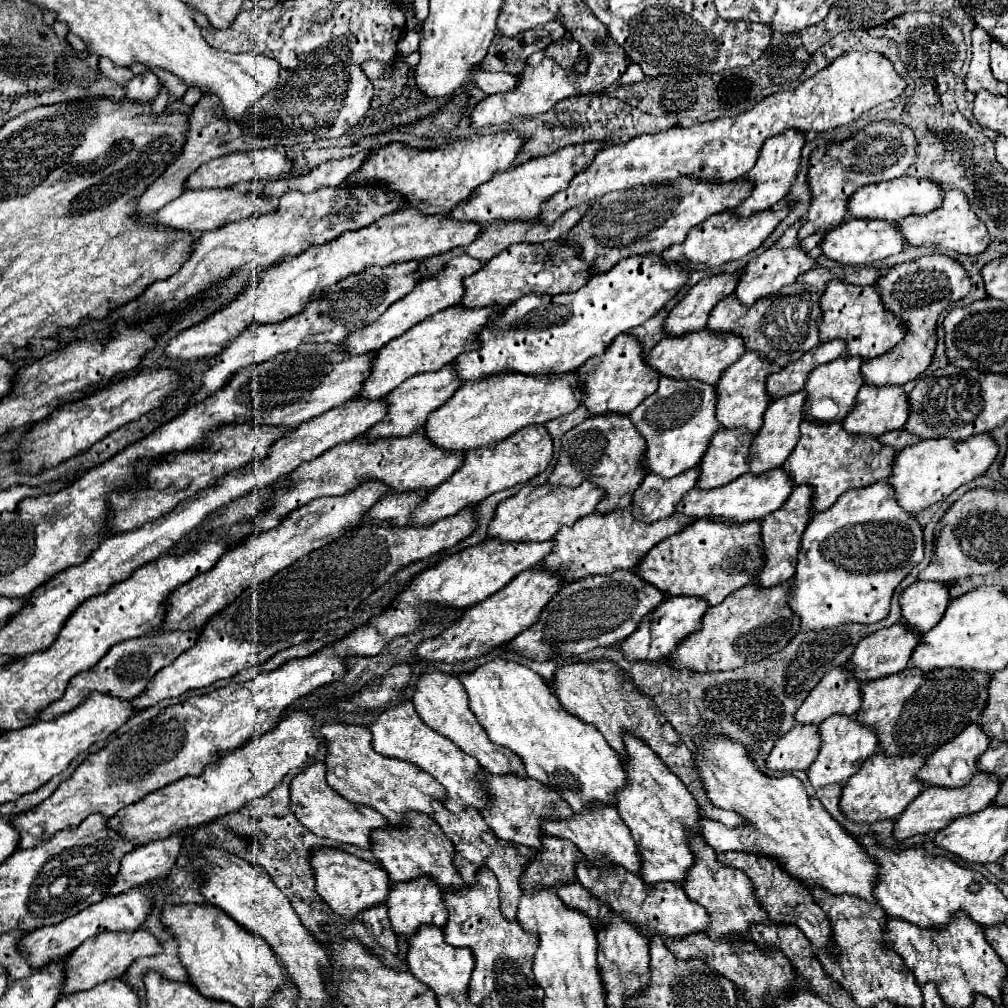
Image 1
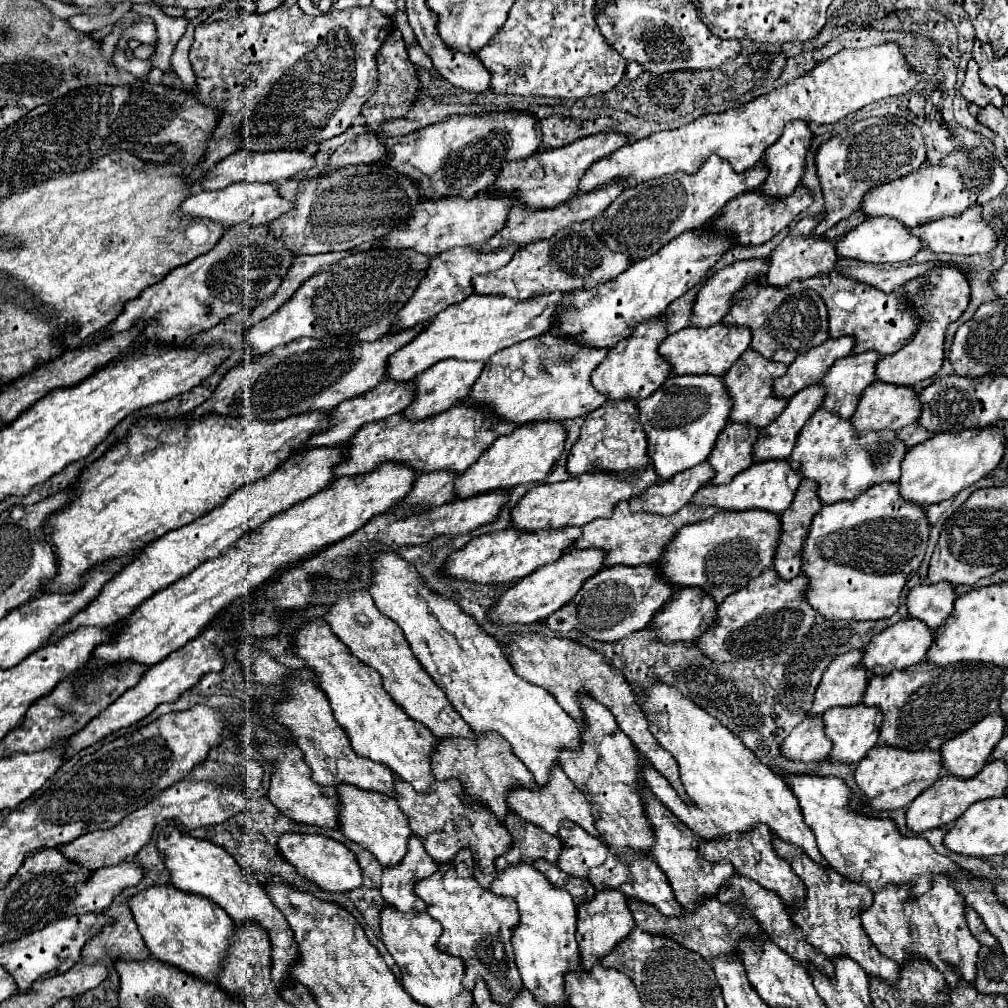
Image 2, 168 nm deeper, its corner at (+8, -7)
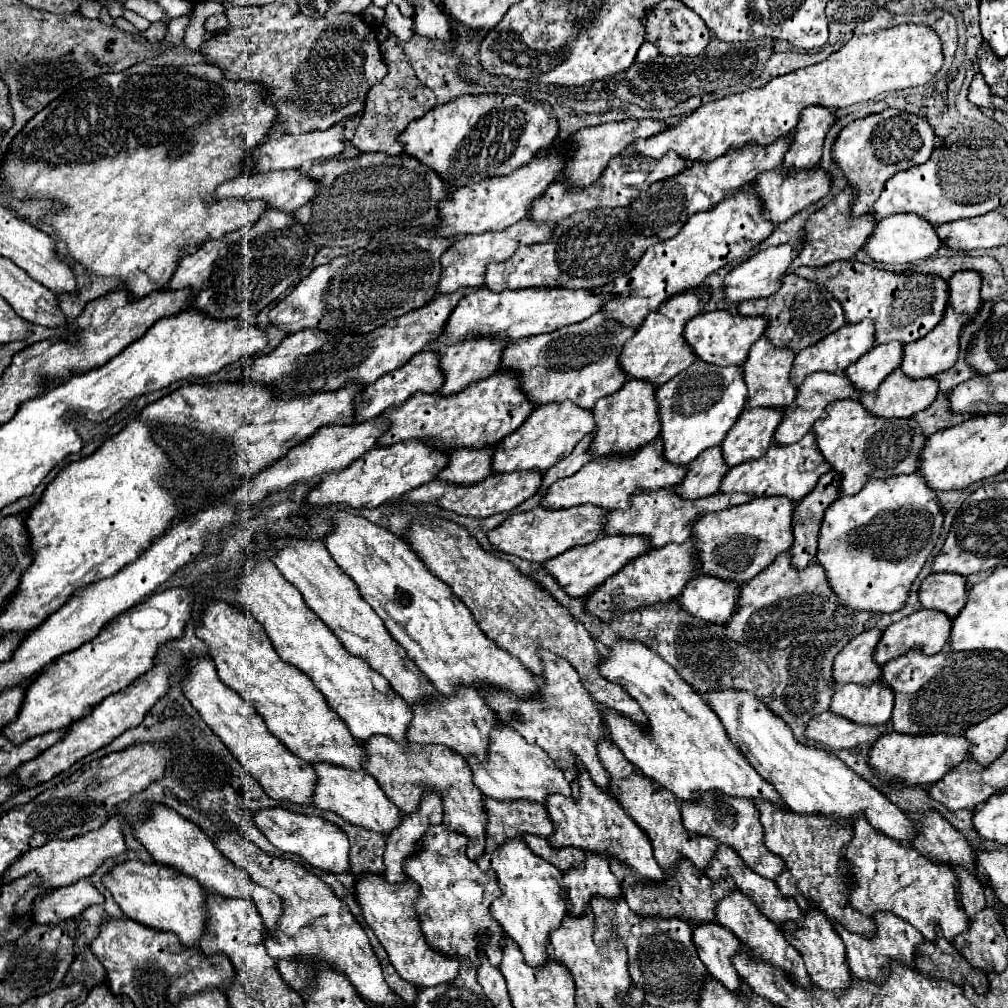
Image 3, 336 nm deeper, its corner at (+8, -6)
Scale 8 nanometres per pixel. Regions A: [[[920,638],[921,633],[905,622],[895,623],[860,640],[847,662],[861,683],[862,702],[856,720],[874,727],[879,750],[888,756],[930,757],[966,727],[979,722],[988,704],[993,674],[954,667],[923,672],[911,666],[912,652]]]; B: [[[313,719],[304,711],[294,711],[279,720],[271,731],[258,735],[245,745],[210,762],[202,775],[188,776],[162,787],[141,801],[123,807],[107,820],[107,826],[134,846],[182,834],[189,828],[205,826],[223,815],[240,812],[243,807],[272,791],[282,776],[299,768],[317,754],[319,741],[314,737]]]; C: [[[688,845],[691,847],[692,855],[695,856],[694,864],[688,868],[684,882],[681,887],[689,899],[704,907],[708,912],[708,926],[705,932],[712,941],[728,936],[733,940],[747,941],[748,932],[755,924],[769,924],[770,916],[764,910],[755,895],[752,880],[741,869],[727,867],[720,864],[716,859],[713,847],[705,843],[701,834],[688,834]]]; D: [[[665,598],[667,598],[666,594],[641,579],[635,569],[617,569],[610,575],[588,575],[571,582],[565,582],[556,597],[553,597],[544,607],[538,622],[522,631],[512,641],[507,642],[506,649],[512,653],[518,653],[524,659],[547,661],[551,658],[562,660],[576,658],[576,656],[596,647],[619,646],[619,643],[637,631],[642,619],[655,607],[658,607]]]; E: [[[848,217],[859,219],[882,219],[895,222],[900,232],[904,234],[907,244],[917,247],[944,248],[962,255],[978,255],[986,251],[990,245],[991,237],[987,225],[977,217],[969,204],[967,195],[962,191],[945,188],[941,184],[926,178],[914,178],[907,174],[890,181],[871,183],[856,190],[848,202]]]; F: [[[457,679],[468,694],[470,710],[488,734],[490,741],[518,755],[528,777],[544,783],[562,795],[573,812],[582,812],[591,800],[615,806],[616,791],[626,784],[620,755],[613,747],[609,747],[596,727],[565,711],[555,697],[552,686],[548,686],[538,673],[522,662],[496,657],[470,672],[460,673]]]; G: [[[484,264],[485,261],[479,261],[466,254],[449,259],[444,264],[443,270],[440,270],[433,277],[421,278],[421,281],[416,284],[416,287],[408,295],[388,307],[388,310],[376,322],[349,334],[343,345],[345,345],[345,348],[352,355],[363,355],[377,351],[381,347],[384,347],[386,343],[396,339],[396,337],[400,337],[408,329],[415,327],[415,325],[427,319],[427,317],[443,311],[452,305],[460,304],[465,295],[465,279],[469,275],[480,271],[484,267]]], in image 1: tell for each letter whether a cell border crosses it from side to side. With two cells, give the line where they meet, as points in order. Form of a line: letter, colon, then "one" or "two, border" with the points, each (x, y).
A: two, border (909, 666), (898, 672), (873, 678), (861, 684)
B: one
C: one
D: one
E: two, border (944, 189), (942, 191), (942, 203), (938, 208), (925, 214), (904, 217), (895, 222)
F: one
G: one

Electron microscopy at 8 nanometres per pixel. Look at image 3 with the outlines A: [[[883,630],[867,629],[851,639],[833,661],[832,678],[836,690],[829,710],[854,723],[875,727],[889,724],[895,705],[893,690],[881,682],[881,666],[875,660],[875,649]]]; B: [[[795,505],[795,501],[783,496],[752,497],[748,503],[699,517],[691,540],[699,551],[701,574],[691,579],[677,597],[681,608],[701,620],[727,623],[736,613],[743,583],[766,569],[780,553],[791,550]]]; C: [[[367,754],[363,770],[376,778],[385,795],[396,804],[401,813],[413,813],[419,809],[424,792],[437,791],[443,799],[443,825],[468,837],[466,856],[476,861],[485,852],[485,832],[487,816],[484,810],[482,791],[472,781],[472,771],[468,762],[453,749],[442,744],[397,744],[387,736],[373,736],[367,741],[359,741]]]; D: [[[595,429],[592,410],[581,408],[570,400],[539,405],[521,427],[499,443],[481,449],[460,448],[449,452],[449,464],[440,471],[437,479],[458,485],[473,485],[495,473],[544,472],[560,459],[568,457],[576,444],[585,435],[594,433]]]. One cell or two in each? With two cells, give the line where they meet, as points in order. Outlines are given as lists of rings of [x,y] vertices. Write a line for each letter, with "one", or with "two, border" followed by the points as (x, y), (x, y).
A: two, border (880, 680), (873, 680), (869, 684), (846, 683), (836, 687)
B: two, border (701, 574), (716, 576), (720, 579), (730, 579), (741, 585)
C: one
D: two, border (497, 444), (492, 454), (491, 467), (493, 473)

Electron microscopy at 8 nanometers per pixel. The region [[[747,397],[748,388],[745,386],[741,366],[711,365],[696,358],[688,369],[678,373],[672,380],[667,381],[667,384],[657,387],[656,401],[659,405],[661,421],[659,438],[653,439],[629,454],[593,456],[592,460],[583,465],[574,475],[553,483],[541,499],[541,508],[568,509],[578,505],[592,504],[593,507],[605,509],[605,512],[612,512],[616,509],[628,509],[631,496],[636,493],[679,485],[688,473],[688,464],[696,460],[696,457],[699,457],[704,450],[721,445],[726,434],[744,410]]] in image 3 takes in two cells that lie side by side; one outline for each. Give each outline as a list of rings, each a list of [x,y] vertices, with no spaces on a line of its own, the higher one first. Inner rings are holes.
[[[700,358],[656,391],[664,458],[669,464],[688,465],[700,453],[721,443],[745,408],[748,388],[741,366],[711,365]]]
[[[656,438],[629,454],[593,456],[592,460],[574,475],[553,483],[541,499],[541,508],[568,509],[592,504],[593,507],[605,509],[605,512],[628,509],[632,495],[675,487],[684,480],[688,470],[687,465],[669,464],[664,458],[663,440]]]

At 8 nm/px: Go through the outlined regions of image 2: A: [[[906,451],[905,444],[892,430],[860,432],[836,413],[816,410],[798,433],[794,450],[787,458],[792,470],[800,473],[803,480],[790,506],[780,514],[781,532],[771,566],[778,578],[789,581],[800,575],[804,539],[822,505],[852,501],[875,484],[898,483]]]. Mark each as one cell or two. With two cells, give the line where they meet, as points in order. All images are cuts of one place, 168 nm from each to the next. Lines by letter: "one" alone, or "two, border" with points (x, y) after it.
A: two, border (803, 479), (811, 479), (816, 484), (817, 498), (823, 504)

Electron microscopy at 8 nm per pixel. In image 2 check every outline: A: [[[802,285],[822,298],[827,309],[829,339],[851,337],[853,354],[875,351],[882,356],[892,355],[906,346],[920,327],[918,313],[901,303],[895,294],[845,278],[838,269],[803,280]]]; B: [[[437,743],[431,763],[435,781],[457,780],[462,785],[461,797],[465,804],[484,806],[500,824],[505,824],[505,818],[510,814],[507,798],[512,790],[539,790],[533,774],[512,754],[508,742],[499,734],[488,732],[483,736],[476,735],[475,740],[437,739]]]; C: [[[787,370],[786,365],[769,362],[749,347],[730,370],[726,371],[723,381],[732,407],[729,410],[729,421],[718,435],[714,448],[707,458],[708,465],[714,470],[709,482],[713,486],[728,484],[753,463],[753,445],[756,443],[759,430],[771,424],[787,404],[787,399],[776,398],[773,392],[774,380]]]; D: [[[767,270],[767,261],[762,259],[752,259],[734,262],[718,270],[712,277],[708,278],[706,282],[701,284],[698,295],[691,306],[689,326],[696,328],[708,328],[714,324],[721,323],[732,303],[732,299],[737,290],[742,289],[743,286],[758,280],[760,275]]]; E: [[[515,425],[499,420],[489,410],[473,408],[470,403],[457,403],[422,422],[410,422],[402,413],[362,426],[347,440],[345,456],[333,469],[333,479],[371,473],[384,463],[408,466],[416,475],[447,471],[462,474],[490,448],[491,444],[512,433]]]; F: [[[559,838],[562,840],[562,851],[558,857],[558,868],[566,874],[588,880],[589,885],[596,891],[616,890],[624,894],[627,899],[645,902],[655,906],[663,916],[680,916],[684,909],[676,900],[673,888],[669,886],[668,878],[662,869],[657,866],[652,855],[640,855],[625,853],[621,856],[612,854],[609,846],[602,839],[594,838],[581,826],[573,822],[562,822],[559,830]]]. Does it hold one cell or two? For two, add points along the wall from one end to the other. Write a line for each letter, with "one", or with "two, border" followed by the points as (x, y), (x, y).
A: one
B: one
C: two, border (729, 421), (748, 424), (759, 429)
D: one
E: one
F: one

